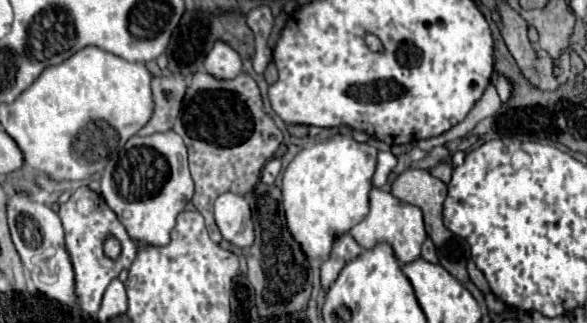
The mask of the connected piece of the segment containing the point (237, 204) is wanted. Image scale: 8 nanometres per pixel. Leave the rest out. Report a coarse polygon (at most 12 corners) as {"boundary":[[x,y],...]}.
{"boundary":[[220,194],[214,216],[224,240],[254,242],[250,208],[242,196]]}

